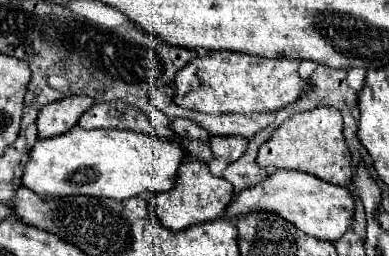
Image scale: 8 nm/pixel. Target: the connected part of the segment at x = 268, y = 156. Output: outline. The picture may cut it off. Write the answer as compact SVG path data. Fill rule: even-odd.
M320 106L310 112L294 114L290 120L282 122L280 128L274 130L270 140L262 144L258 150L258 166L260 168L284 168L284 170L302 170L324 182L332 182L338 186L348 186L352 180L352 156L346 146L342 134L342 116L336 108Z

